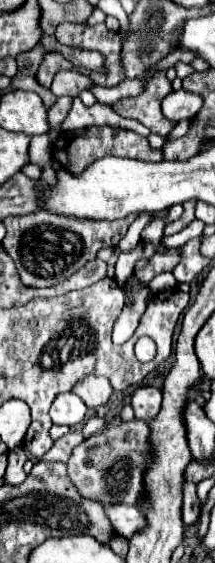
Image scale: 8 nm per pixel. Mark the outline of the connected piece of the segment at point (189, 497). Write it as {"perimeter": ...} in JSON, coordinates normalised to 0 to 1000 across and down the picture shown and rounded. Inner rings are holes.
{"perimeter":[[[860,858],[851,865],[860,883],[851,883],[851,929],[860,936],[888,936],[926,922],[926,883],[916,883],[916,861],[907,858]]]}

